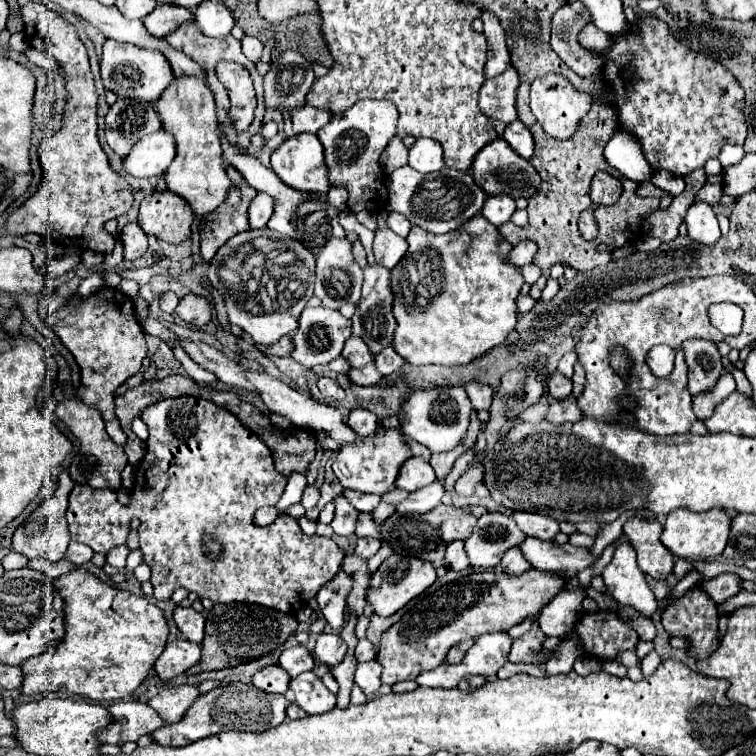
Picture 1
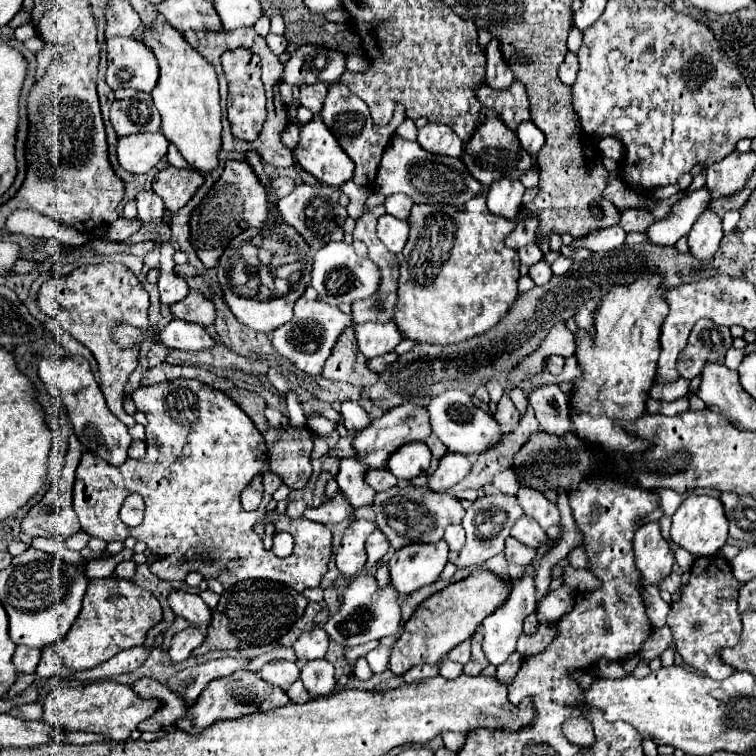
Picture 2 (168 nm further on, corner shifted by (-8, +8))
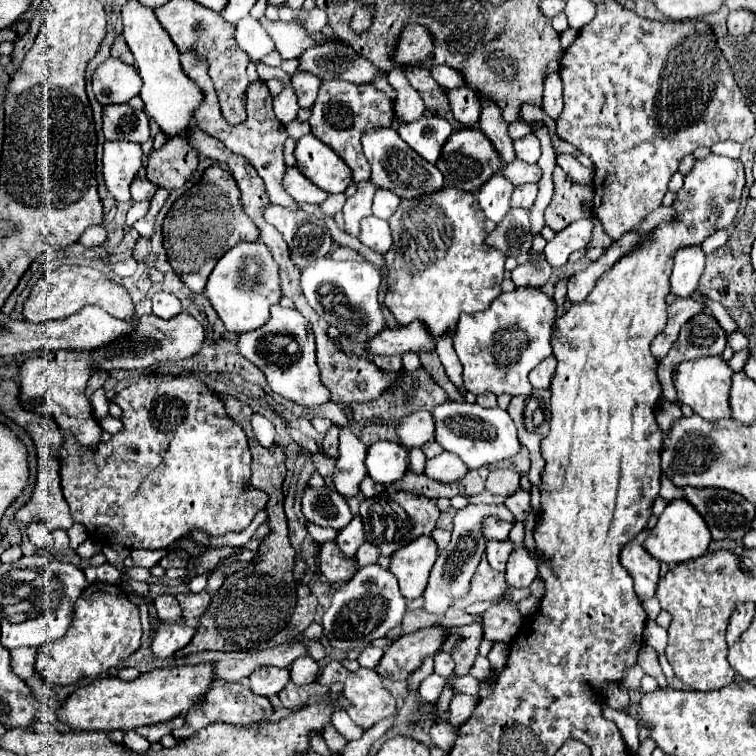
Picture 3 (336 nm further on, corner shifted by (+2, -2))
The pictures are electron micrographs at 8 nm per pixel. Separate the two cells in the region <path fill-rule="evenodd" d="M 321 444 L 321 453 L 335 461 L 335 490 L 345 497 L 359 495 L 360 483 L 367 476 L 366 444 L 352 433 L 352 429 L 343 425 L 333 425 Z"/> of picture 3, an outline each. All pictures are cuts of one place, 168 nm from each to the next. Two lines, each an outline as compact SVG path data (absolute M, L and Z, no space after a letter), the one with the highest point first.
M333 425L322 440L321 453L328 459L336 461L339 456L339 428Z
M337 425L339 428L339 456L333 471L333 484L335 490L345 497L359 495L359 487L367 476L365 466L367 446L352 429Z

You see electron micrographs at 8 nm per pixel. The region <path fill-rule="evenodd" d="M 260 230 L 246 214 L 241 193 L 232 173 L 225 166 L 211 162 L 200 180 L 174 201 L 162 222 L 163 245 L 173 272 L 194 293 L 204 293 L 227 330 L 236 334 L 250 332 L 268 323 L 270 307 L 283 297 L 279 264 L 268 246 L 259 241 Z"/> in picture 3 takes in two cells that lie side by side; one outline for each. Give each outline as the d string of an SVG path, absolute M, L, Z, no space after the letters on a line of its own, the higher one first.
M211 162L204 170L200 180L174 201L162 222L163 245L168 263L173 272L194 293L204 293L207 280L218 260L239 242L259 241L260 230L246 214L241 202L241 193L232 173L225 166Z
M262 241L239 242L218 260L204 294L227 330L236 334L256 330L268 323L270 307L283 297L279 264Z

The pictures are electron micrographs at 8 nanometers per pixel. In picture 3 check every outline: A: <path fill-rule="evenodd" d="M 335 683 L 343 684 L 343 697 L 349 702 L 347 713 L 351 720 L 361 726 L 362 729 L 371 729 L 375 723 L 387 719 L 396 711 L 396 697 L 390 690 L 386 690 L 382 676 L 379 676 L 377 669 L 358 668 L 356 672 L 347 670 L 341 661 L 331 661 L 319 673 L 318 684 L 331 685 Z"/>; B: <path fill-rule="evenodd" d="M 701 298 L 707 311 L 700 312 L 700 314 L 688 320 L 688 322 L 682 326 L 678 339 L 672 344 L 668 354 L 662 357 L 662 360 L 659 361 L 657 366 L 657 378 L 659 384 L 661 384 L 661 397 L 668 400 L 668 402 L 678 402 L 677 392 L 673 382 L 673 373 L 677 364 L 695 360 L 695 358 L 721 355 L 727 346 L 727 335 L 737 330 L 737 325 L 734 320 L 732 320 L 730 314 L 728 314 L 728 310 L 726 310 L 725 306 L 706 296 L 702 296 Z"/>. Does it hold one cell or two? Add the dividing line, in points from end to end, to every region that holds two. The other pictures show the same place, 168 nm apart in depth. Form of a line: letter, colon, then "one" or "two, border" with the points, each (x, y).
A: one
B: two, border (707, 310), (717, 322), (727, 334)

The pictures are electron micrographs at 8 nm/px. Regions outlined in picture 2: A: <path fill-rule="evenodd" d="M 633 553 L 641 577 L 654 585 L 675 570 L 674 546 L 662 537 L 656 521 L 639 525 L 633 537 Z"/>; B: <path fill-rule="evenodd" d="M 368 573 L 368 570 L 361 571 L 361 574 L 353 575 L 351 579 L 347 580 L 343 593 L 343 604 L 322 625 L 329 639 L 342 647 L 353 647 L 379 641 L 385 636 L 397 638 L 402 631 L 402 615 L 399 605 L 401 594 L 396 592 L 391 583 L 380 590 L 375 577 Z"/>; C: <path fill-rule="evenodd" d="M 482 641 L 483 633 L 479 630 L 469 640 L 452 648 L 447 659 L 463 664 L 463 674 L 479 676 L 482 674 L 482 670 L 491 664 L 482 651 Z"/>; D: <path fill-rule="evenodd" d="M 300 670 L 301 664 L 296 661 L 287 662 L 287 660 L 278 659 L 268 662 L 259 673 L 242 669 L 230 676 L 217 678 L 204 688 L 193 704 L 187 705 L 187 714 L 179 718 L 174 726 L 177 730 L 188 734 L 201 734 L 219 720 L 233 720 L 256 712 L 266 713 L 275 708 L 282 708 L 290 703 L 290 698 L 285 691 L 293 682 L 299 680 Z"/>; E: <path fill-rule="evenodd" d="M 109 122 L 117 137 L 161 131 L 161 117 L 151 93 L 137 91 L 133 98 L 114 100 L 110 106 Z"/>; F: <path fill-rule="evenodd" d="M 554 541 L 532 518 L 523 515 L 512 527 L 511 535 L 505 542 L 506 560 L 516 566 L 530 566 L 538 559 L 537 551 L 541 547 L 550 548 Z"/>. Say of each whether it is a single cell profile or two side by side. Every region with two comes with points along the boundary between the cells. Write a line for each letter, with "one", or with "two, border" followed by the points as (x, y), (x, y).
A: one
B: one
C: two, border (469, 638), (470, 656), (465, 665)
D: two, border (259, 673), (266, 681), (285, 690)
E: one
F: two, border (511, 534), (525, 545), (537, 550)

